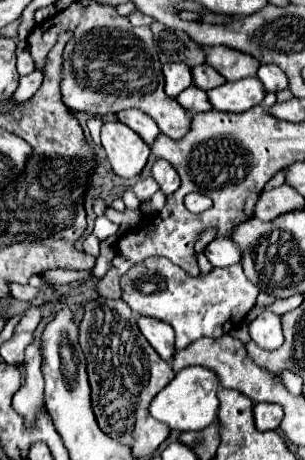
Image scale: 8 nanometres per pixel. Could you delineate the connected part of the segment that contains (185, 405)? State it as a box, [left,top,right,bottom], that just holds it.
[150,367,218,431]

